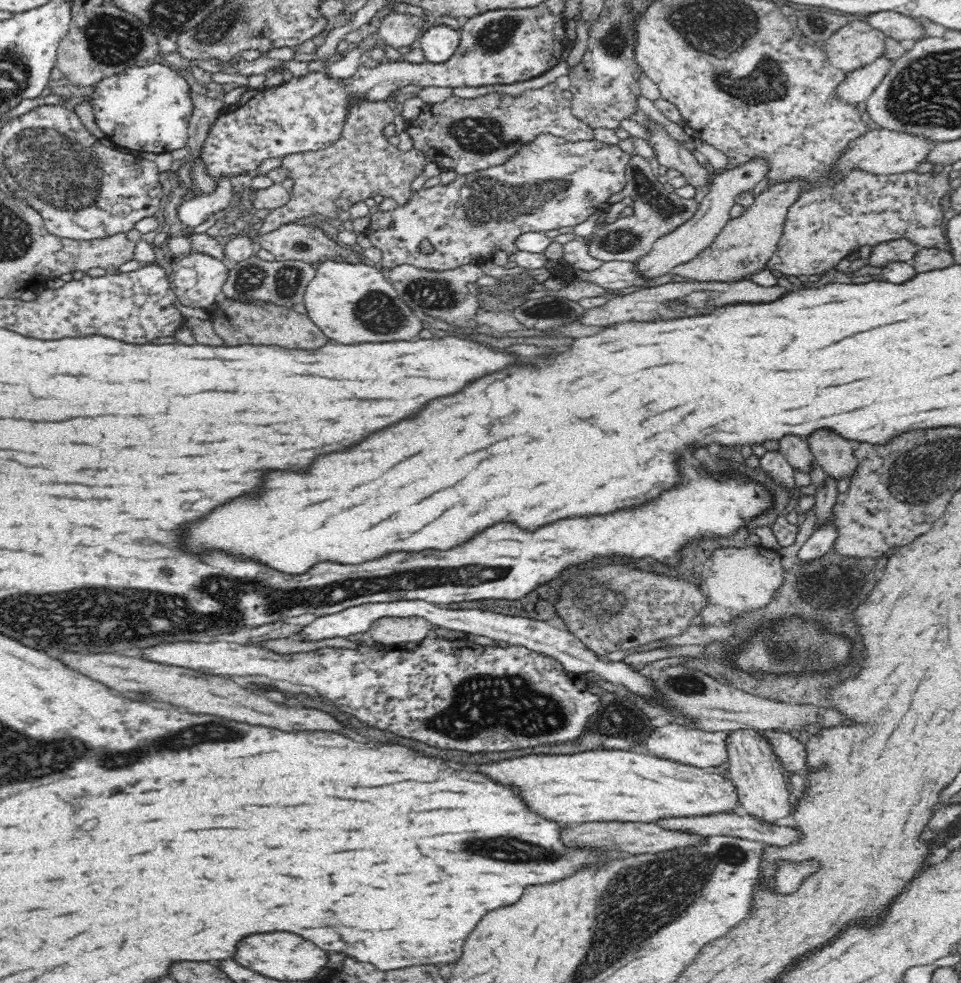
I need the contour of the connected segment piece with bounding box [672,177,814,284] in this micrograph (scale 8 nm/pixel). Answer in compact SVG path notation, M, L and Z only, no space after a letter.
M802 177L774 181L754 196L754 202L738 218L731 218L704 251L675 267L672 274L690 283L732 284L764 269L778 246L789 208L798 200L800 192L810 190L814 190L814 185Z

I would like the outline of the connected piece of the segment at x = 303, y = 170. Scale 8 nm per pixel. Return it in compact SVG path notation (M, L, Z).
M362 100L350 106L350 112L346 116L340 140L334 142L322 150L316 152L304 152L302 154L293 154L284 156L282 168L290 170L290 176L294 181L293 196L289 201L274 210L264 213L262 218L262 226L257 232L252 232L254 235L261 237L277 228L284 223L292 221L299 222L307 218L309 214L324 214L331 218L330 221L336 222L337 210L354 207L358 201L363 201L365 198L373 197L375 194L382 194L384 198L394 198L397 204L404 204L414 192L410 191L410 182L414 180L427 164L425 156L415 148L408 152L400 151L396 146L390 145L387 138L382 135L382 129L392 123L395 117L392 104L387 101L370 102Z

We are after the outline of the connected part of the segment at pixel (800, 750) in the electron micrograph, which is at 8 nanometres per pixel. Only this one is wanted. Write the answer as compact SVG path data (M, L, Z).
M773 730L762 731L762 733L775 746L775 752L779 760L781 760L787 774L791 772L808 774L804 770L804 746L802 746L802 742L799 739Z

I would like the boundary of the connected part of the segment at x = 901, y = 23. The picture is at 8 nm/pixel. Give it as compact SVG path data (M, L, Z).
M874 12L870 16L862 16L864 20L874 28L881 30L886 36L891 36L899 42L906 38L915 38L918 40L924 32L918 28L918 24L914 20L910 20L908 16L896 14L896 12Z

